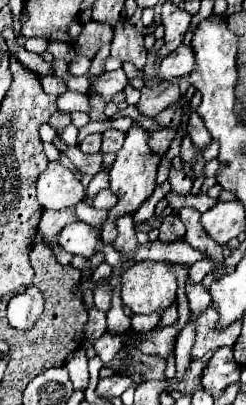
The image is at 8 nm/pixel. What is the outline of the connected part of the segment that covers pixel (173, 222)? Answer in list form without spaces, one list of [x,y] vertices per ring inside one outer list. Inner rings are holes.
[[[168,214],[168,216],[162,220],[158,232],[160,232],[160,234],[158,234],[158,240],[160,240],[160,242],[172,242],[172,240],[176,240],[176,238],[182,238],[182,236],[186,234],[186,228],[184,228],[182,220],[178,218],[178,214]]]

